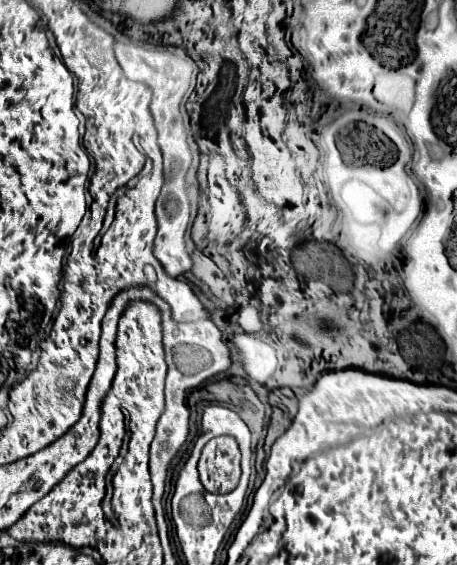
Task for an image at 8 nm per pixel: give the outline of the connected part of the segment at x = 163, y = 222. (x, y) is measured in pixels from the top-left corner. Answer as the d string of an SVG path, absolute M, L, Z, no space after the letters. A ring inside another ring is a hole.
M116 43L116 59L120 61L124 73L132 81L142 81L152 89L152 117L156 121L158 131L158 143L164 155L164 175L166 183L162 187L162 193L156 201L156 221L158 221L158 235L154 241L154 255L162 263L162 267L168 271L170 277L180 277L192 267L192 259L186 253L184 245L184 233L190 221L190 197L186 187L186 173L192 163L192 151L186 141L186 127L180 115L180 103L192 83L192 79L198 73L196 63L188 55L176 53L172 47L164 49L144 49L138 45L126 45Z

